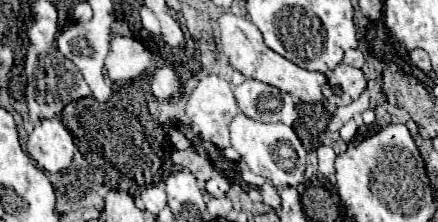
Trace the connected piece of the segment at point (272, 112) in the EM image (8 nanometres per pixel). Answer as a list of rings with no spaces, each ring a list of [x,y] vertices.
[[[248,78],[244,84],[234,88],[234,94],[240,110],[252,120],[282,122],[286,126],[292,126],[298,118],[292,96],[260,80]]]

